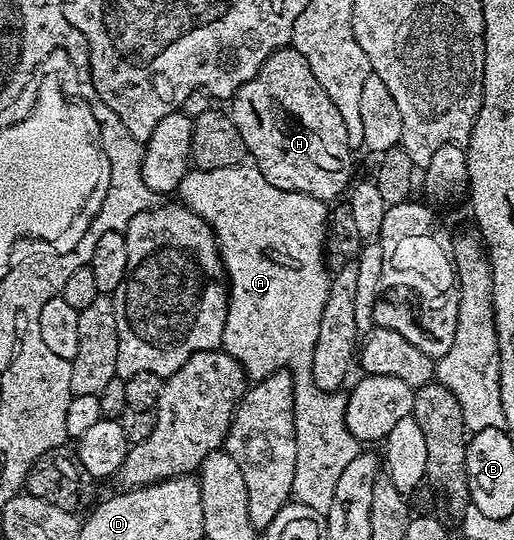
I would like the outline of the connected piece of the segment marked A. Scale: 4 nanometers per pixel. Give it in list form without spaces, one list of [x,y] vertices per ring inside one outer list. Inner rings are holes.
[[[248,163],[222,167],[221,169],[202,169],[193,168],[185,177],[184,182],[180,184],[178,190],[183,204],[187,205],[200,217],[204,218],[212,226],[213,233],[218,238],[220,246],[220,260],[226,266],[227,276],[230,278],[230,298],[228,301],[228,328],[225,332],[222,342],[224,352],[238,359],[238,363],[244,368],[245,374],[252,379],[261,379],[269,377],[272,373],[278,373],[284,370],[294,371],[294,399],[293,413],[296,414],[294,427],[296,428],[296,450],[298,459],[296,460],[296,470],[294,471],[294,487],[292,488],[292,497],[301,501],[306,507],[314,507],[314,511],[327,514],[330,503],[334,503],[334,491],[338,488],[338,478],[342,476],[342,471],[346,471],[346,466],[357,455],[362,452],[361,442],[356,440],[356,436],[348,429],[348,399],[343,392],[325,391],[314,380],[312,372],[312,353],[315,351],[316,340],[322,323],[322,313],[326,307],[328,298],[328,286],[330,284],[330,273],[324,270],[324,236],[325,239],[330,233],[330,209],[325,202],[317,197],[311,197],[305,193],[295,193],[274,187],[263,177],[259,169]]]

